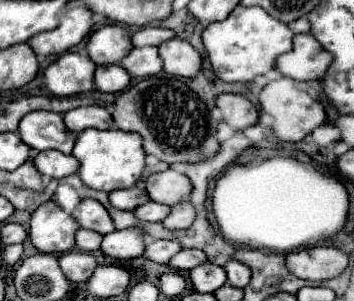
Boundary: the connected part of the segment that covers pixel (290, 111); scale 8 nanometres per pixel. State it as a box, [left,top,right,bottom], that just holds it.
[260,78,326,142]

